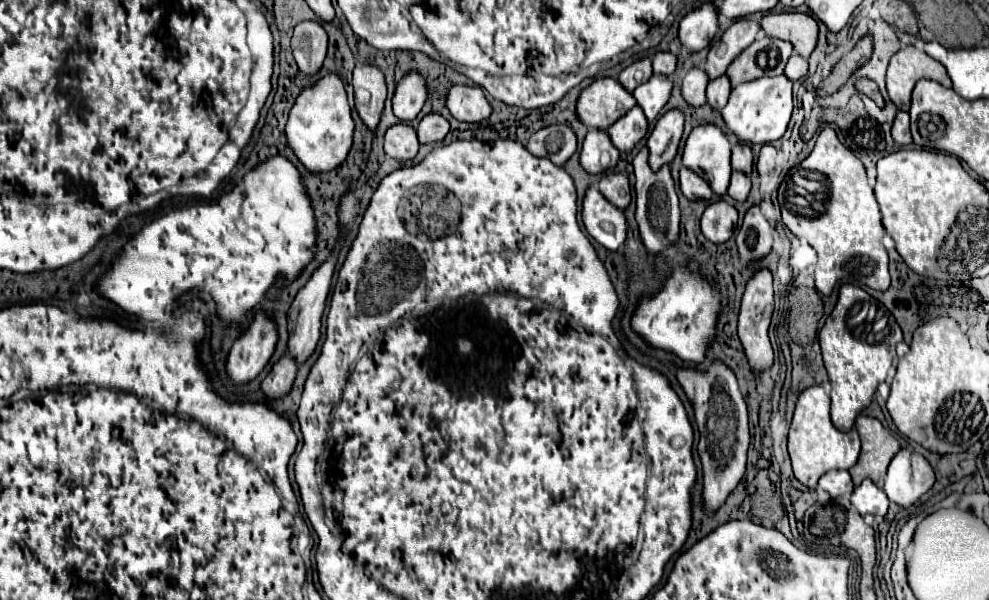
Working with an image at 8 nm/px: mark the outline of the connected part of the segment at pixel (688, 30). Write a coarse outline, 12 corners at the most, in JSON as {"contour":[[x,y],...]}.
{"contour":[[703,4],[679,24],[679,42],[699,52],[717,32],[715,4]]}

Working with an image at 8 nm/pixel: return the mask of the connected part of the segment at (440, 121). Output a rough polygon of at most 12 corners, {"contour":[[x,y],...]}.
{"contour":[[427,114],[417,126],[421,144],[441,142],[449,122]]}

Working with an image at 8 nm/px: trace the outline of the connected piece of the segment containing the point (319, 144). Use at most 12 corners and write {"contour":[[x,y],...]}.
{"contour":[[339,76],[301,92],[289,146],[311,172],[337,168],[353,142]]}

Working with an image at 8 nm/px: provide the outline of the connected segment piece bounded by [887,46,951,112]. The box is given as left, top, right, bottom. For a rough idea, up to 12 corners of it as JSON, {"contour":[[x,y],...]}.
{"contour":[[915,46],[891,58],[887,92],[899,110],[909,110],[921,78],[951,88],[943,64]]}

